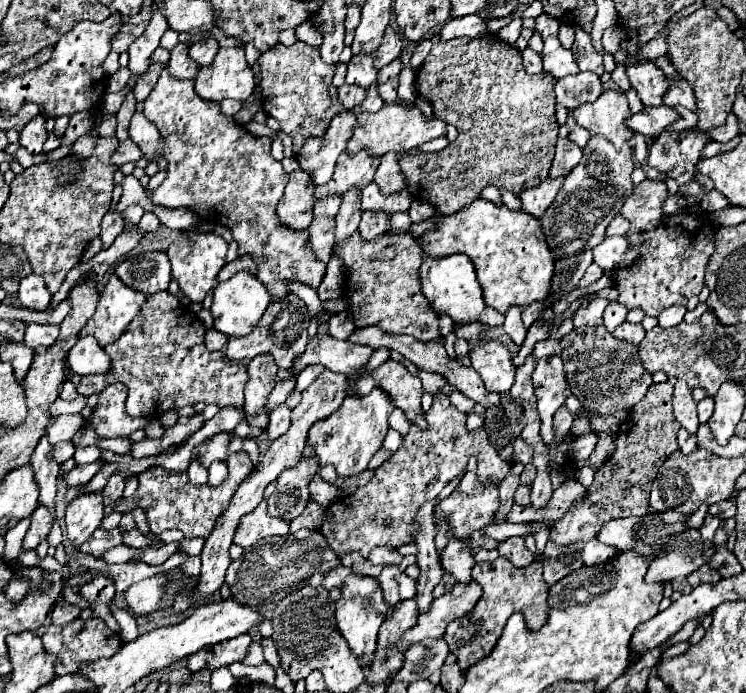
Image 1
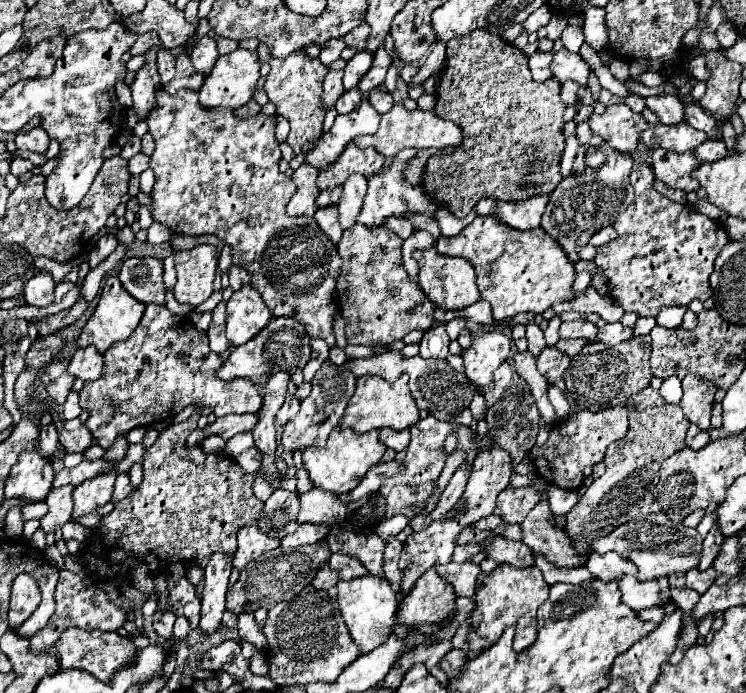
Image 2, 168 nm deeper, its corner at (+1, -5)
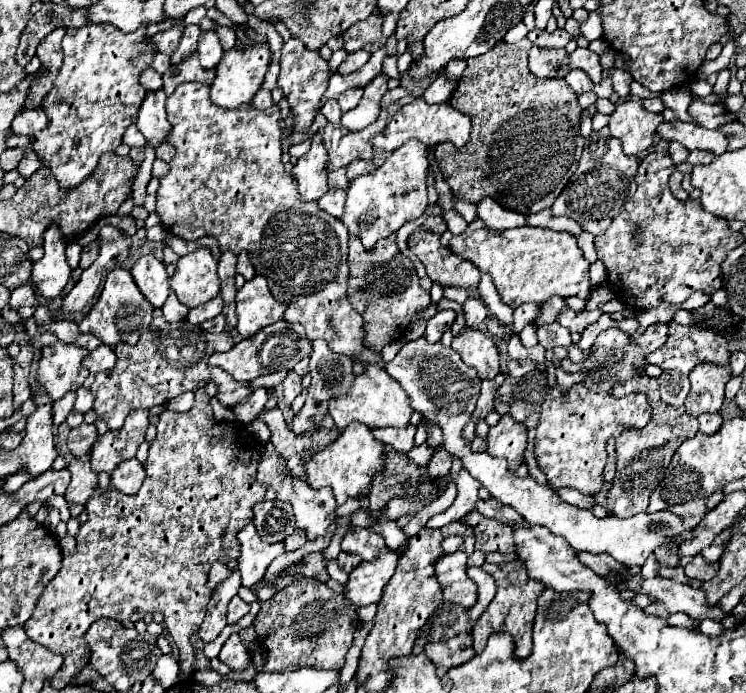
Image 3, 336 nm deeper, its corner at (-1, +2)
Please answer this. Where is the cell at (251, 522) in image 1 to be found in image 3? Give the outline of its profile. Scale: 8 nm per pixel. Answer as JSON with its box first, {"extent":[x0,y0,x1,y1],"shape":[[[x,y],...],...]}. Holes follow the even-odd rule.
{"extent":[238,522,284,582],"shape":[[[254,522],[238,532],[238,540],[242,544],[242,554],[238,558],[238,570],[242,574],[242,582],[260,582],[266,574],[270,562],[284,552],[284,542],[266,544]]]}

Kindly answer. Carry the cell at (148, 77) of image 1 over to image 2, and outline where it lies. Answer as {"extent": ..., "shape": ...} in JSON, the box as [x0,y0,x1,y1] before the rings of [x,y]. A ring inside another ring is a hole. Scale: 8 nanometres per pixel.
{"extent":[156,49,176,83],"shape":[[[160,49],[160,55],[156,59],[156,67],[158,67],[158,73],[162,77],[162,83],[166,83],[174,77],[174,73],[176,73],[174,63],[176,63],[176,57],[168,49]]]}

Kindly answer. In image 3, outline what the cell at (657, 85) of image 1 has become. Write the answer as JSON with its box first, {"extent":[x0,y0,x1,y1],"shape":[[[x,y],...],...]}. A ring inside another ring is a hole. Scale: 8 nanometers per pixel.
{"extent":[688,98,730,128],"shape":[[[694,98],[688,106],[688,114],[704,128],[718,128],[724,122],[730,122],[730,118],[722,116],[722,106],[720,104],[704,104],[702,100]]]}

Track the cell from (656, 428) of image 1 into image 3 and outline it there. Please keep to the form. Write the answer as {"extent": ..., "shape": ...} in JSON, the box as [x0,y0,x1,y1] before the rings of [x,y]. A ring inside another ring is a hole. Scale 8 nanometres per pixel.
{"extent":[606,376,698,518],"shape":[[[635,376],[626,382],[615,384],[611,394],[615,398],[621,398],[632,392],[641,392],[648,396],[648,404],[652,406],[652,418],[642,430],[626,430],[616,440],[616,476],[608,490],[606,506],[614,516],[620,518],[630,518],[638,512],[646,512],[648,498],[664,478],[664,470],[668,468],[676,448],[684,440],[694,438],[694,434],[698,432],[698,420],[694,416],[686,414],[684,408],[672,408],[660,400],[657,378]]]}

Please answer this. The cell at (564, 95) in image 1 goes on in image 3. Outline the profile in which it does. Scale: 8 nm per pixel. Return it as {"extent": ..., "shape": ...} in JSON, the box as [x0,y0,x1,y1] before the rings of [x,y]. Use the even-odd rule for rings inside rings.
{"extent":[564,70,592,94],"shape":[[[570,70],[564,80],[570,84],[570,88],[576,92],[576,94],[584,94],[584,92],[590,92],[592,90],[592,80],[582,72],[582,70]]]}

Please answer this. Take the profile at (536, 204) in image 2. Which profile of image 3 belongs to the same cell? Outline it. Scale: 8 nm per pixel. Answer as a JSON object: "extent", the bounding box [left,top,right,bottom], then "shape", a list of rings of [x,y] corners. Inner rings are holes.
{"extent":[478,198,528,230],"shape":[[[482,198],[478,206],[478,218],[492,230],[508,230],[508,228],[520,228],[526,226],[528,216],[508,210],[502,204],[498,204],[494,198]]]}

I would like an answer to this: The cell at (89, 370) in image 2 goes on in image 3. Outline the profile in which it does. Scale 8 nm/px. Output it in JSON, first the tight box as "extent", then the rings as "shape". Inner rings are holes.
{"extent":[82,344,116,374],"shape":[[[100,344],[96,350],[88,352],[88,356],[82,360],[82,366],[90,372],[90,374],[98,374],[102,370],[110,370],[116,364],[116,354],[110,346]]]}

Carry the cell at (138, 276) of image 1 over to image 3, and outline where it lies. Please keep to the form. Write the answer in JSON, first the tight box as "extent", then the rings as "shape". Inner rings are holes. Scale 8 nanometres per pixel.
{"extent":[130,254,170,308],"shape":[[[146,254],[142,256],[130,270],[130,274],[134,276],[136,286],[140,288],[140,292],[148,298],[148,302],[156,308],[162,308],[162,304],[166,302],[168,294],[170,294],[170,286],[168,286],[168,274],[166,274],[166,266],[164,262],[160,262],[156,256]]]}

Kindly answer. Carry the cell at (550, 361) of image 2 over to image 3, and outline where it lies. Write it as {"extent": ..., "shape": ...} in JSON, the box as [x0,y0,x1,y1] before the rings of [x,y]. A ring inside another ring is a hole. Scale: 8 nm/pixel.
{"extent":[538,322,572,350],"shape":[[[554,322],[554,324],[544,324],[538,328],[538,344],[544,346],[546,350],[550,350],[554,346],[570,348],[572,340],[570,340],[570,332],[564,326],[560,326],[558,322]]]}

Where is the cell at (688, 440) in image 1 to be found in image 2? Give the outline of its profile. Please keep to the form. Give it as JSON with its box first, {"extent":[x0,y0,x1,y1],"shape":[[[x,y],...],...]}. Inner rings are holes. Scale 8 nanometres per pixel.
{"extent":[686,425,710,451],"shape":[[[690,425],[688,435],[686,435],[686,445],[688,445],[688,447],[692,447],[694,451],[698,451],[698,449],[702,449],[704,445],[708,445],[708,441],[710,441],[708,431],[700,429],[698,425]]]}

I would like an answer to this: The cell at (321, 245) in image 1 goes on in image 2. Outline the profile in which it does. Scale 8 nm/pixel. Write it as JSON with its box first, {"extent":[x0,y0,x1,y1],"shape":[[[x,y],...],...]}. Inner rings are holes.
{"extent":[314,205,342,243],"shape":[[[330,205],[330,207],[320,207],[314,215],[316,223],[320,225],[320,229],[334,241],[338,243],[340,237],[342,237],[342,225],[338,221],[338,213],[336,213],[336,205]]]}

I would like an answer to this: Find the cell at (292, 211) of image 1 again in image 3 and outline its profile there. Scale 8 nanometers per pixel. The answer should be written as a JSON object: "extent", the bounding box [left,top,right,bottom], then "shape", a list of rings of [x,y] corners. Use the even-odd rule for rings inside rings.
{"extent":[292,134,326,202],"shape":[[[316,134],[312,140],[312,146],[306,156],[302,156],[296,166],[292,168],[292,176],[298,180],[298,190],[300,190],[300,200],[302,202],[314,202],[320,200],[326,192],[326,148]]]}

